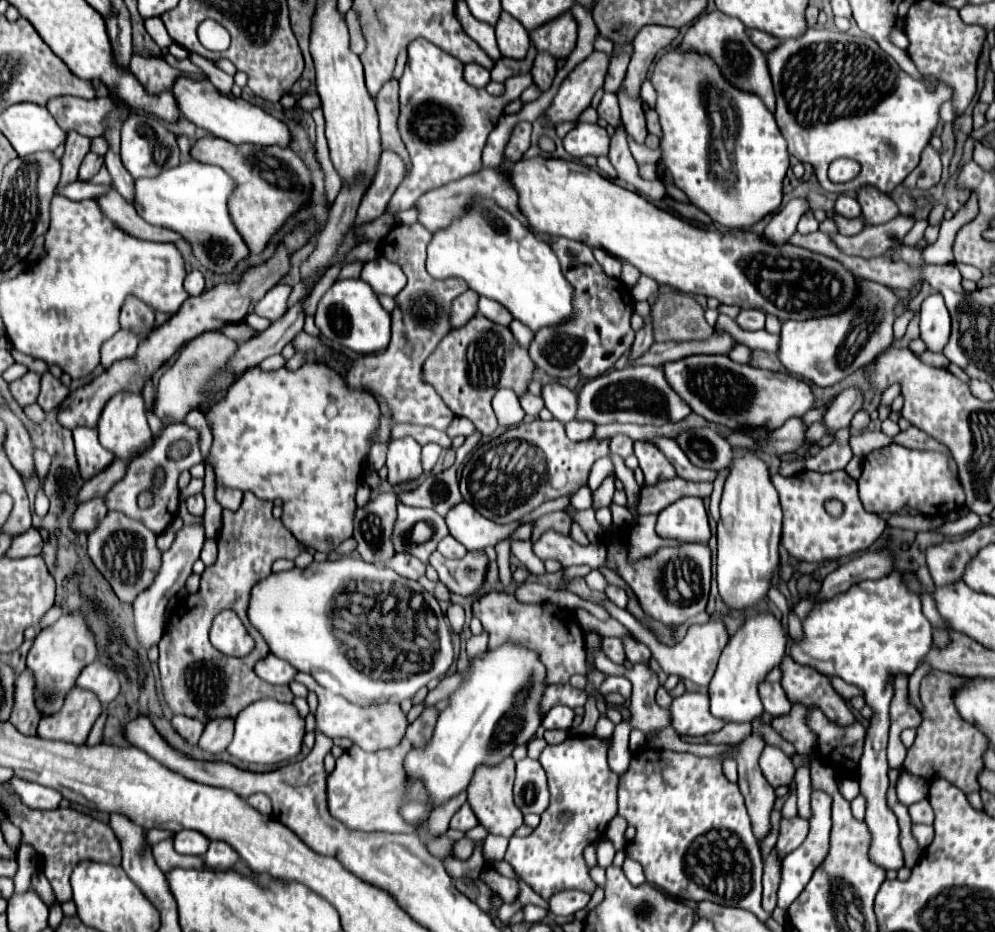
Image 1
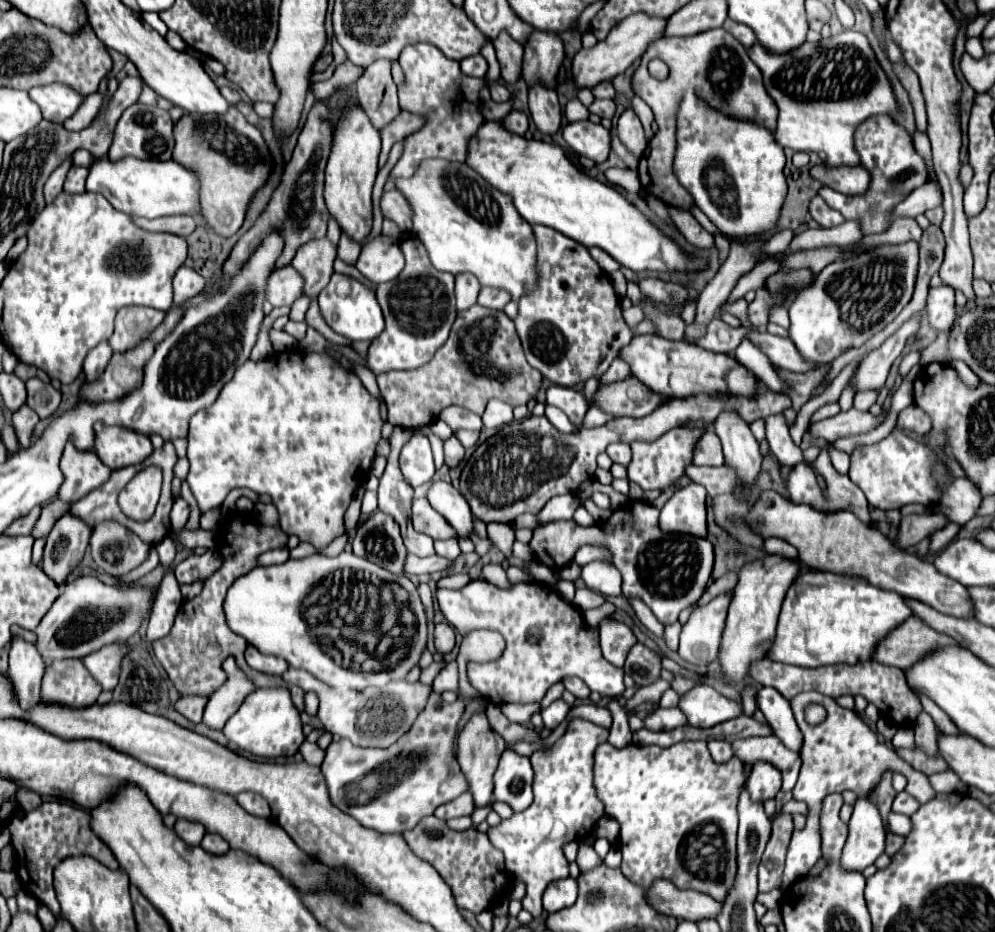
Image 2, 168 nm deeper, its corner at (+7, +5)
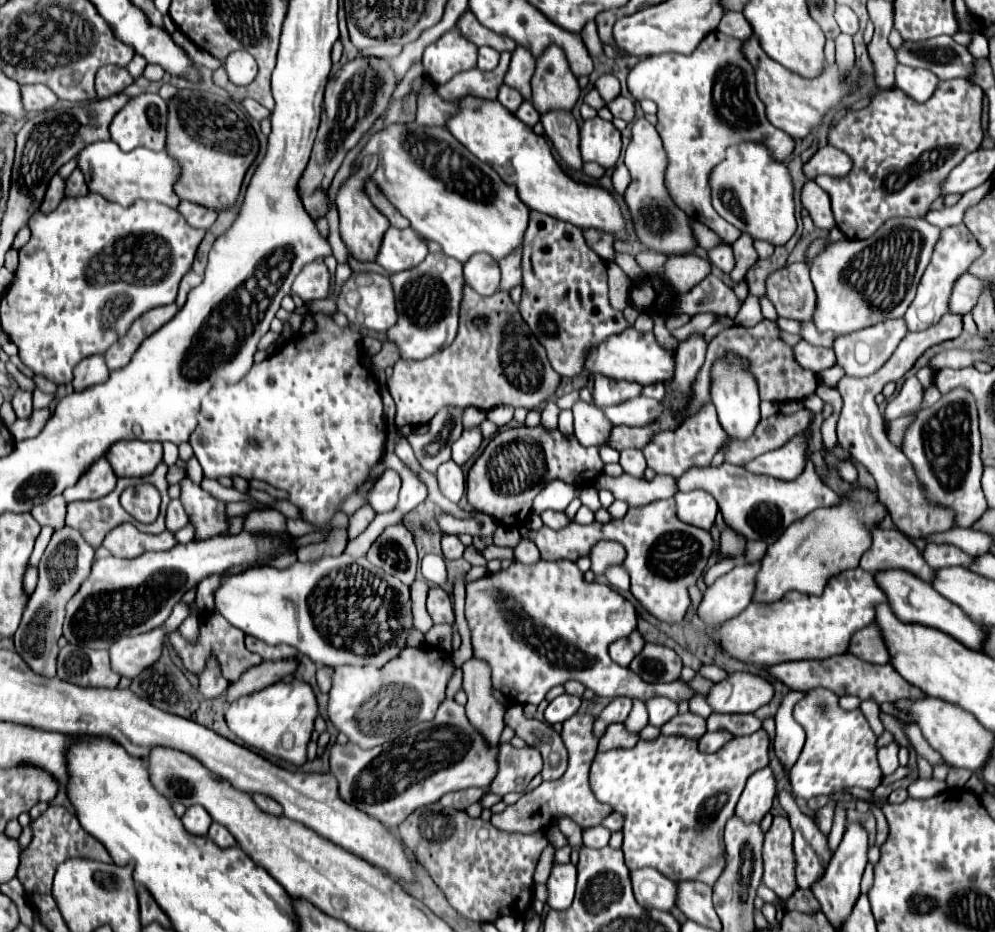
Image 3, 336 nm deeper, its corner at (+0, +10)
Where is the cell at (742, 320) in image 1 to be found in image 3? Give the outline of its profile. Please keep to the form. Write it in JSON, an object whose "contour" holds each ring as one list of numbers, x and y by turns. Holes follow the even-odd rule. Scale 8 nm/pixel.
{"contour":[[793,263,793,265,787,265,779,271,775,271,767,279,767,299,775,305,779,317,811,321,811,317,815,313,815,289,809,279,809,265,807,263]]}

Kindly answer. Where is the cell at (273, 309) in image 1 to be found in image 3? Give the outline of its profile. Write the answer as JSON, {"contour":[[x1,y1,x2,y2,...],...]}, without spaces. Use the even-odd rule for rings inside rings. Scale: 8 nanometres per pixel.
{"contour":[[309,263,303,267,299,277,293,283,293,293,297,293,303,301,309,299,325,299,331,289,331,273,325,263]]}

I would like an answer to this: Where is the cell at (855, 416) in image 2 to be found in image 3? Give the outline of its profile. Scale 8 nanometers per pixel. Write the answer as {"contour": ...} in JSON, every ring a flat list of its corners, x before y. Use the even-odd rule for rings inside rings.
{"contour":[[909,377,901,387,899,395,887,403,885,417,891,421,895,417,907,417,907,413,915,413,923,403,923,385,917,377]]}

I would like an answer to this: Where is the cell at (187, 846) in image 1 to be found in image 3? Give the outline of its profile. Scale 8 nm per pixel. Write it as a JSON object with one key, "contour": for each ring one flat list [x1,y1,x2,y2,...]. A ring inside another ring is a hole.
{"contour":[[193,805,185,811,185,815,181,817,185,829,193,835,207,835,207,829,211,827,213,819,209,817,209,813,201,807,201,805]]}

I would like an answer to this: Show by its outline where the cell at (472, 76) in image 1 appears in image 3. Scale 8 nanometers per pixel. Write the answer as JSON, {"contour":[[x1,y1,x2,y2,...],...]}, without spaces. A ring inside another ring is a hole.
{"contour":[[479,47,479,63,477,63,477,67,481,71,491,71,491,69,497,67,497,63,499,63,499,53,495,49]]}

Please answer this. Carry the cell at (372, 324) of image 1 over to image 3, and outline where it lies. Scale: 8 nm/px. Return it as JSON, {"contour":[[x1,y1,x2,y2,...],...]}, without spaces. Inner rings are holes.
{"contour":[[363,273,363,283,357,279,357,275,351,275,351,279,341,289,337,305,339,305,339,311,347,315,351,327,355,329,371,329,377,333,385,333,397,321,395,295,391,289,391,281,389,277,383,277,377,273]]}

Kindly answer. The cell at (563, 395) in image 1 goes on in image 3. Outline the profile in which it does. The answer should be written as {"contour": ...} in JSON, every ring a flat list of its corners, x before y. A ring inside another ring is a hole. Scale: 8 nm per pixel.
{"contour":[[577,401,573,407,575,415,575,437,581,443,581,429,583,429,583,445,585,447,601,447,609,443,609,433,613,429,611,421,603,417,603,411,597,409,595,405]]}

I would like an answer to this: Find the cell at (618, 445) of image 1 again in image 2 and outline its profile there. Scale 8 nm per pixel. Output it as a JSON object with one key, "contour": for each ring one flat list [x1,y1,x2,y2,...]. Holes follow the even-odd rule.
{"contour":[[622,442,610,444,610,446,606,448,606,454,608,454,608,456,614,460,614,462,624,464,624,466,628,466,628,464,630,464,630,460,632,460,630,446,628,446,628,444,622,444]]}

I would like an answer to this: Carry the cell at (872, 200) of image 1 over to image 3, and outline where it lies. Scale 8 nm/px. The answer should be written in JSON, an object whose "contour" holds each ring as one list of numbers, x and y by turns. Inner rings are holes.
{"contour":[[825,145,803,165,803,173,809,179,815,179,817,175,823,175,823,173,833,177,843,177,851,171,851,167,853,163,843,151,839,151,837,147]]}

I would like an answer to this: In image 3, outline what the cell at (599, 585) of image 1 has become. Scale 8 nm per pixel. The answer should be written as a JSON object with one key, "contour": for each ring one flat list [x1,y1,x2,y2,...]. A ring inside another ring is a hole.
{"contour":[[615,565,607,571,607,581,617,591,629,591,629,575,621,565]]}

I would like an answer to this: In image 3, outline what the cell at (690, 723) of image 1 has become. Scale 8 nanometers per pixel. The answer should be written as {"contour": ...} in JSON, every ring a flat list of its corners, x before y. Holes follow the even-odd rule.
{"contour":[[735,671,725,681,713,685,707,703,715,713,755,713,775,695,773,685,753,673]]}

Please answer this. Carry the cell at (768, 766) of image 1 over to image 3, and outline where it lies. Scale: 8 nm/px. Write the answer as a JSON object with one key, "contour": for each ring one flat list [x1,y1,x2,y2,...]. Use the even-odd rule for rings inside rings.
{"contour":[[769,767,759,769,755,775,749,777,745,791,741,793,741,799,735,807,735,815,747,823,761,821,775,799,775,779]]}

